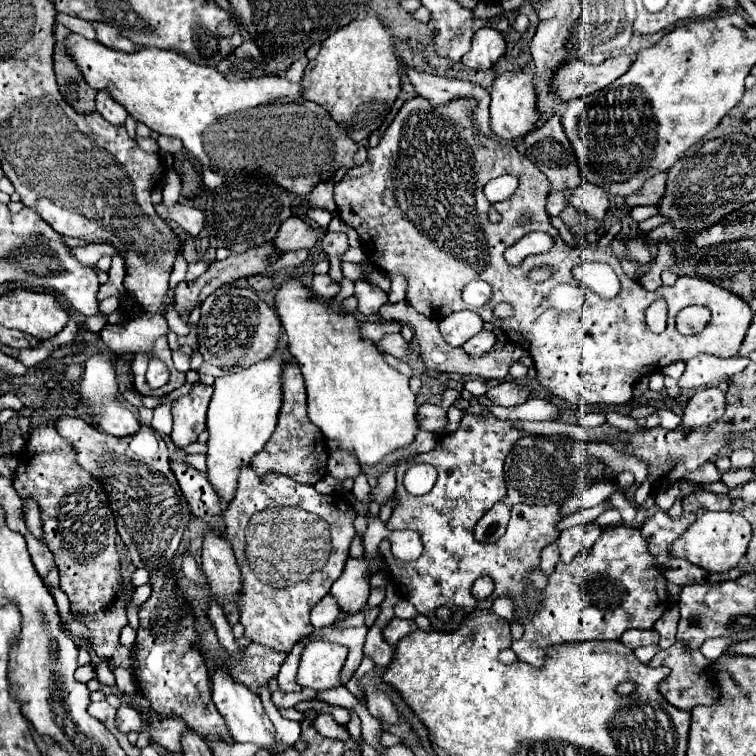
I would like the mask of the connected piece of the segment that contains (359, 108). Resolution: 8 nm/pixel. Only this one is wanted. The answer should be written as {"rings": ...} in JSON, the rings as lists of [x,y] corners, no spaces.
{"rings":[[[370,13],[362,21],[352,21],[344,29],[338,29],[324,41],[318,57],[304,71],[304,97],[328,109],[330,117],[338,125],[344,125],[346,135],[360,143],[382,125],[388,109],[394,105],[400,93],[400,69],[388,27]]]}

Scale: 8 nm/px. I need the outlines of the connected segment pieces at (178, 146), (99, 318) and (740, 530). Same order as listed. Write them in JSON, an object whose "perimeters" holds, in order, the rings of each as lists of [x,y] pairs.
{"perimeters":[[[[160,135],[158,137],[158,145],[160,145],[160,151],[166,151],[166,153],[178,153],[182,151],[182,143],[176,139],[176,137],[166,137],[166,135]]],[[[103,313],[92,317],[86,317],[86,327],[94,333],[99,333],[106,325],[107,321]]],[[[708,511],[696,519],[694,525],[686,529],[686,533],[676,539],[672,547],[672,557],[684,557],[708,571],[726,571],[742,561],[748,551],[752,529],[748,521],[740,513],[714,513]]]]}

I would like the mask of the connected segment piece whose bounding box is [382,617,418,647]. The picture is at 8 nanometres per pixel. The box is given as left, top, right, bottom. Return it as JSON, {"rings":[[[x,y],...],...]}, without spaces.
{"rings":[[[394,617],[384,629],[382,629],[382,637],[384,637],[384,641],[388,643],[388,645],[396,645],[404,635],[408,635],[408,633],[414,633],[418,627],[416,627],[416,623],[412,621],[412,619],[398,619],[398,617]]]}

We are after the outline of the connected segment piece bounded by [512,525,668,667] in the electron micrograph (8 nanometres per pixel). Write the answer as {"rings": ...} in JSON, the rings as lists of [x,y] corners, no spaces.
{"rings":[[[606,527],[598,537],[596,545],[588,553],[580,553],[572,563],[558,563],[554,573],[548,577],[548,587],[542,591],[544,607],[530,617],[522,611],[524,625],[522,639],[512,643],[512,651],[518,655],[520,661],[540,667],[546,657],[546,649],[558,643],[576,643],[576,641],[590,641],[590,639],[604,639],[616,641],[626,629],[652,629],[654,623],[662,617],[668,605],[668,591],[666,579],[656,569],[656,559],[648,553],[648,545],[640,535],[638,527]]]}

